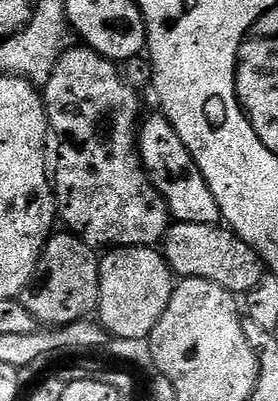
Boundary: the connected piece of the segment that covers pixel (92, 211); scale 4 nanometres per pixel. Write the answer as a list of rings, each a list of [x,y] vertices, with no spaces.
[[[71,46],[63,53],[62,58],[57,62],[56,68],[52,70],[51,77],[47,80],[42,89],[44,105],[47,109],[47,170],[51,187],[55,193],[55,203],[57,205],[57,216],[60,221],[68,224],[70,231],[80,237],[89,247],[96,250],[111,250],[116,246],[121,248],[145,248],[155,246],[162,241],[163,235],[169,227],[169,213],[167,204],[161,198],[158,190],[151,185],[147,179],[147,173],[143,170],[143,163],[139,161],[137,151],[137,121],[139,116],[139,96],[119,77],[119,72],[112,61],[104,56],[97,55],[92,48],[86,46]]]

